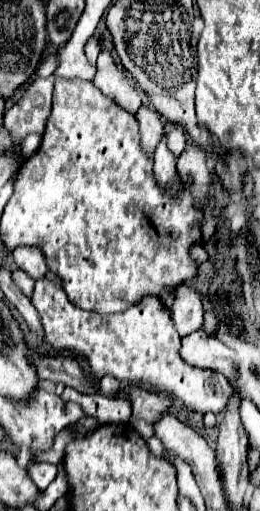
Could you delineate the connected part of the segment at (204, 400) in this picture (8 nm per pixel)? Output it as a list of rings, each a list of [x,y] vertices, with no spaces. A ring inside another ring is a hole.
[[[45,277],[35,283],[31,301],[41,315],[47,345],[55,351],[69,349],[81,353],[81,357],[89,363],[95,381],[101,381],[105,375],[113,375],[119,381],[151,385],[153,391],[165,393],[181,401],[189,411],[201,415],[215,413],[217,417],[223,417],[223,411],[227,411],[227,403],[231,395],[235,395],[235,387],[231,387],[227,377],[219,375],[219,371],[203,371],[201,367],[183,363],[179,355],[181,337],[177,335],[169,311],[165,311],[159,297],[145,295],[123,313],[101,315],[77,309],[67,299],[63,287]]]

